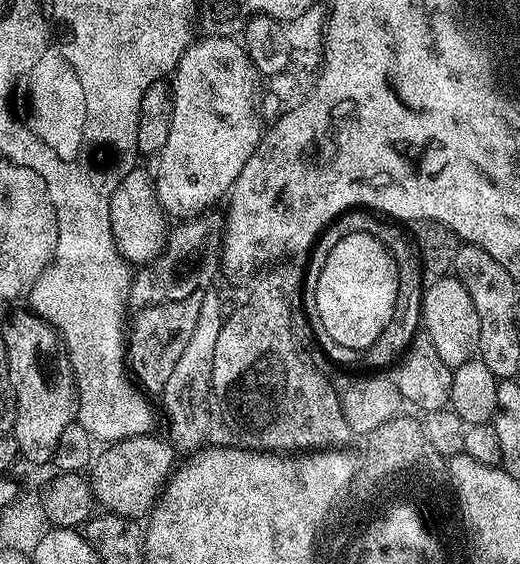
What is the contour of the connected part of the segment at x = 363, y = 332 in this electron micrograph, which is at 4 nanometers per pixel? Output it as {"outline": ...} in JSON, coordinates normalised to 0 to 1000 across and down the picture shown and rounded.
{"outline":[[[685,408],[679,415],[662,415],[631,443],[631,452],[623,457],[623,466],[615,472],[615,488],[608,493],[608,564],[606,569],[619,582],[627,582],[627,592],[654,612],[656,622],[690,621],[690,624],[708,622],[715,610],[735,594],[737,583],[750,573],[750,564],[760,553],[760,527],[765,523],[765,475],[756,445],[746,445],[727,424],[715,415],[706,415],[700,408]]]}

